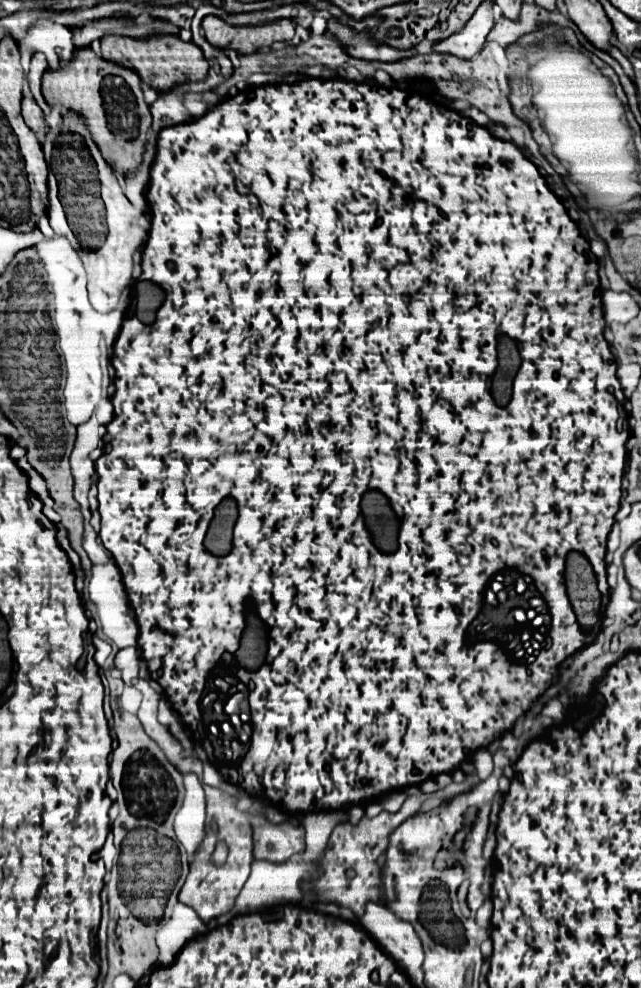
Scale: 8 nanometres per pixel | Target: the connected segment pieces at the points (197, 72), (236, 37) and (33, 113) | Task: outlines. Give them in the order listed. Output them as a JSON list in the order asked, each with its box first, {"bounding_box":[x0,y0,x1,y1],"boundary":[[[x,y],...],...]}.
[{"bounding_box":[101,34,209,90],"boundary":[[[107,34],[101,40],[101,56],[137,70],[141,80],[151,84],[155,90],[169,90],[173,84],[187,80],[203,80],[209,72],[209,62],[203,56],[203,50],[193,42],[183,42],[177,34],[153,34],[147,38]]]},{"bounding_box":[203,16,295,54],"boundary":[[[205,16],[203,28],[213,46],[235,48],[239,54],[251,54],[261,46],[271,46],[277,40],[291,40],[295,34],[295,22],[291,18],[281,18],[259,26],[231,26],[219,16]]]},{"bounding_box":[21,92,47,142],"boundary":[[[25,92],[25,94],[23,94],[21,112],[23,112],[23,118],[25,118],[25,122],[29,124],[29,128],[37,134],[39,142],[43,142],[43,136],[45,136],[45,132],[47,132],[47,124],[45,124],[43,112],[41,112],[41,108],[37,106],[35,98],[31,96],[31,92]]]}]

